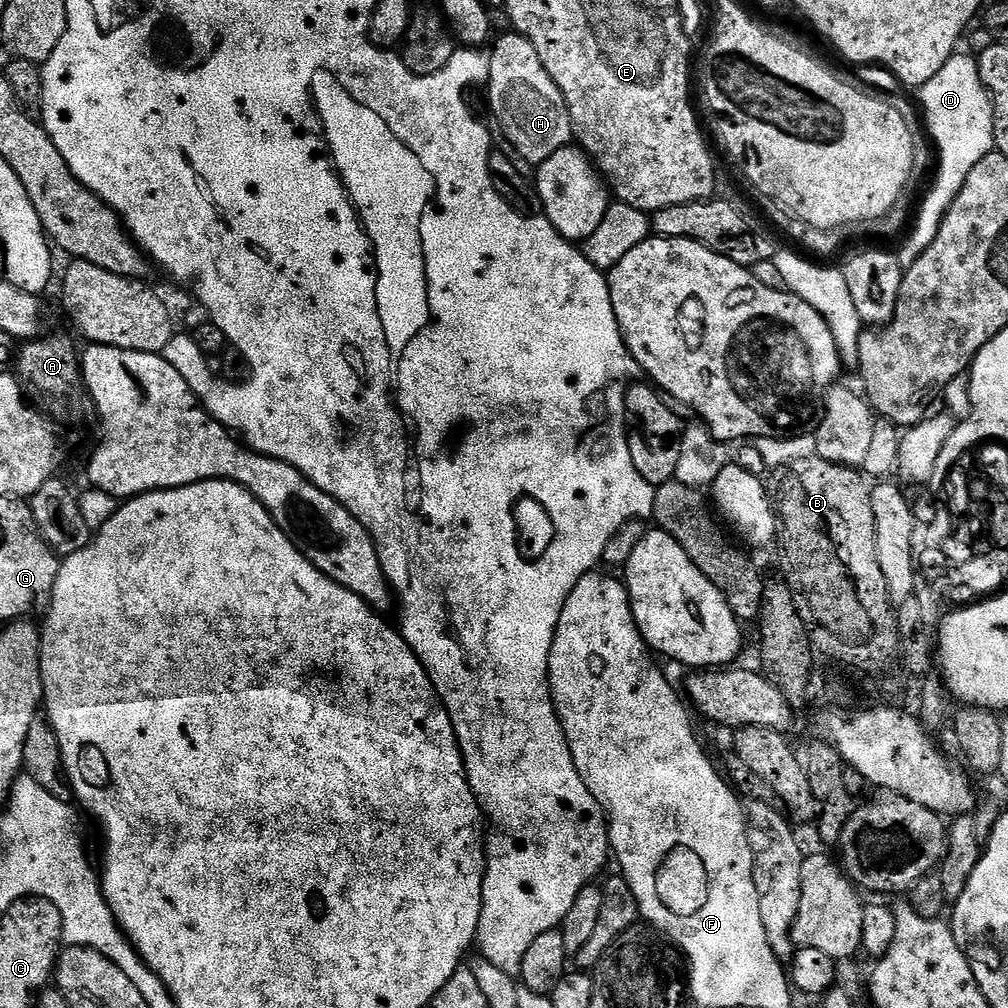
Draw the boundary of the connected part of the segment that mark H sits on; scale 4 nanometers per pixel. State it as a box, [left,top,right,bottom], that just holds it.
[486,34,573,166]

